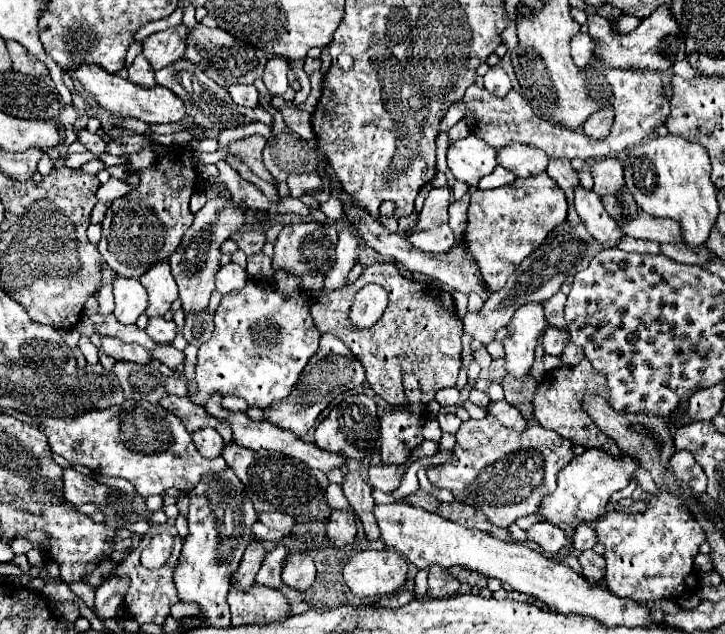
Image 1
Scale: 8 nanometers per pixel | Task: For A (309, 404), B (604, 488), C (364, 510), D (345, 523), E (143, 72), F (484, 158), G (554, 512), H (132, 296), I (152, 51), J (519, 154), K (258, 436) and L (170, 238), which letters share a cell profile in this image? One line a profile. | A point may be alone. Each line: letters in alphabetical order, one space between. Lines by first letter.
A
B G
C
D
E
F
H
I
J
K
L

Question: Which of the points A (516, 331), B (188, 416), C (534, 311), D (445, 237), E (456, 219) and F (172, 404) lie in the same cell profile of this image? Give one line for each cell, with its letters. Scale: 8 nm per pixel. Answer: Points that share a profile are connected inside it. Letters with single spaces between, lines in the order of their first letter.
A C
B F
D
E

